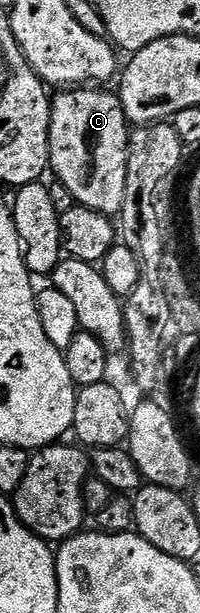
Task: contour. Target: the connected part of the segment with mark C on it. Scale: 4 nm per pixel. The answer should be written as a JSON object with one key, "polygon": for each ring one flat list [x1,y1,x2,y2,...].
{"polygon":[[68,88,52,98,50,124,50,170,55,181,68,188,74,200,99,214,119,215,126,196,126,168,128,167,128,139,130,123,124,115,119,97,108,88]]}

